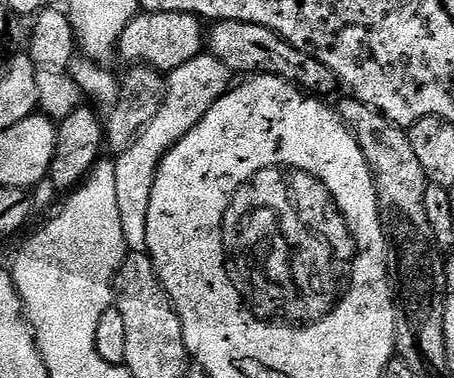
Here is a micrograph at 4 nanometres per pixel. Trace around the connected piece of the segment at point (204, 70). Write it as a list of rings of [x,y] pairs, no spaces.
[[[212,54],[197,56],[187,66],[168,73],[165,105],[159,114],[142,130],[137,141],[116,157],[115,190],[119,193],[119,218],[123,221],[123,238],[126,249],[145,252],[147,242],[147,206],[151,202],[151,190],[157,167],[164,156],[192,130],[192,128],[215,106],[215,102],[231,87],[231,73],[219,58]]]

